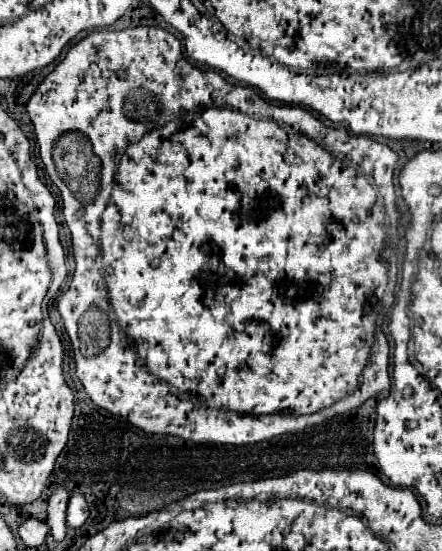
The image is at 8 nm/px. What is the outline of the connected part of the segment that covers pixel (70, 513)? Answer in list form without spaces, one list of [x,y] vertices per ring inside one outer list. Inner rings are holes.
[[[73,493],[71,501],[69,501],[69,509],[67,509],[67,525],[71,529],[79,529],[83,527],[83,523],[89,517],[89,509],[87,509],[87,501],[83,501],[81,493]]]

